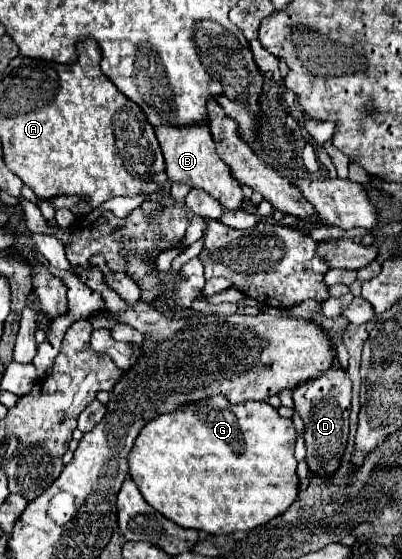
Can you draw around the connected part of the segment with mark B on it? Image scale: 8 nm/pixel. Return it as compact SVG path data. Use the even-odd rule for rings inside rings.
M160 125L156 129L156 137L160 141L160 147L162 147L162 153L166 159L166 173L168 173L170 183L184 183L190 187L204 189L208 195L218 199L222 209L226 209L226 211L236 211L242 207L242 201L244 201L242 187L232 177L230 167L218 157L212 133L210 133L210 129L206 129L206 125L204 127L192 125L186 129Z

